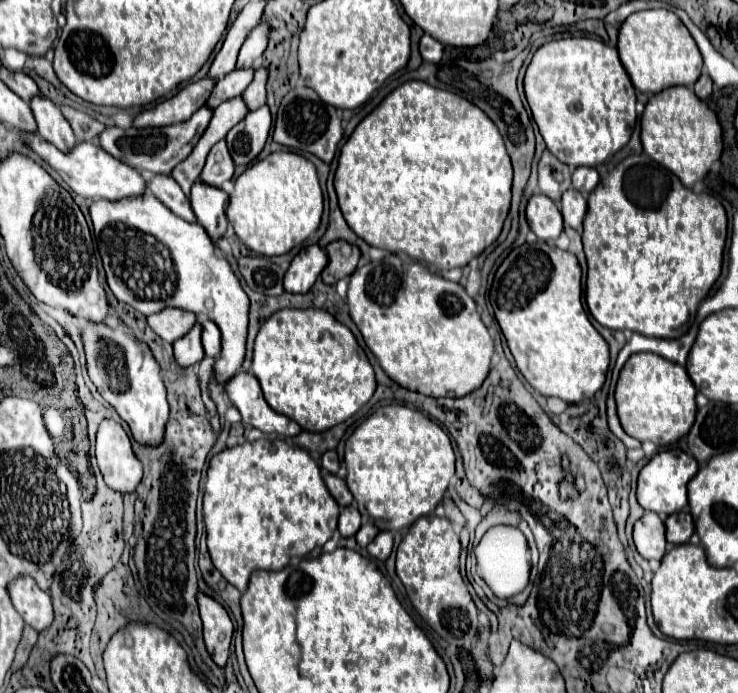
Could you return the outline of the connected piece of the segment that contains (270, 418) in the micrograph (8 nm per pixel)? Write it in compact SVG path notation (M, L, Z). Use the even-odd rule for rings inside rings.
M238 372L234 378L230 378L226 392L234 406L240 410L244 424L258 428L264 434L282 434L288 438L302 430L294 420L274 412L266 404L260 384L252 372Z

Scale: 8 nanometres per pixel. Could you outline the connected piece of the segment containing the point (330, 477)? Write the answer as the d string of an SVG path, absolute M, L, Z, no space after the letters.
M326 474L324 480L326 480L326 486L328 486L330 494L336 498L336 502L340 506L348 506L352 502L352 494L350 494L350 490L348 490L348 486L342 478L338 478L336 474Z

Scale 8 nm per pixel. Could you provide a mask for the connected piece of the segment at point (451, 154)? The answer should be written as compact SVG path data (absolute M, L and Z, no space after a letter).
M410 80L402 86L398 86L394 92L390 92L382 100L382 104L378 108L374 108L356 126L356 130L352 132L348 142L342 146L338 170L336 170L336 178L334 178L334 188L338 194L338 202L340 202L340 210L344 214L344 220L370 246L378 246L378 248L390 250L394 254L406 252L408 256L422 260L422 262L428 262L428 264L434 264L440 270L450 270L450 268L458 268L458 266L464 268L472 258L482 254L502 232L504 220L506 220L508 210L510 210L510 200L512 200L512 162L510 162L508 150L504 148L504 140L502 140L496 124L478 106L474 106L472 102L468 102L464 98L458 98L452 92L438 90L438 88L424 84L420 80Z

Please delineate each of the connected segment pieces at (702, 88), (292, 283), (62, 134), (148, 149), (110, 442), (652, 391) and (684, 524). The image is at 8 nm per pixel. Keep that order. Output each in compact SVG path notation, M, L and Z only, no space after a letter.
M702 72L702 76L698 78L698 82L696 82L696 86L694 86L694 92L696 92L696 96L702 98L702 100L706 100L706 98L712 94L712 78L710 78L706 72Z
M318 244L304 246L294 256L294 260L284 276L286 292L306 294L312 288L312 284L316 282L316 278L320 276L320 272L326 268L326 264L328 264L328 254L324 248L320 248Z
M36 96L30 102L30 108L38 124L38 136L42 140L54 144L62 152L70 152L76 146L76 138L74 138L70 124L62 116L60 108L52 104L52 100L44 96Z
M202 106L186 122L162 126L162 128L126 128L124 130L124 128L112 126L100 134L100 146L108 154L118 158L120 162L136 168L138 172L144 172L150 176L152 174L170 174L172 168L176 164L180 164L182 160L186 160L186 156L194 150L196 142L202 138L202 134L206 132L206 128L212 120L212 112L214 112L212 108Z
M104 420L96 438L96 460L108 488L132 494L142 480L142 464L132 452L132 442L114 420Z
M640 352L632 354L620 372L616 386L616 406L622 428L636 440L650 440L666 446L680 440L694 424L696 388L684 366L668 362L662 356Z
M680 510L666 520L666 540L670 544L684 544L694 534L694 520L688 510Z

